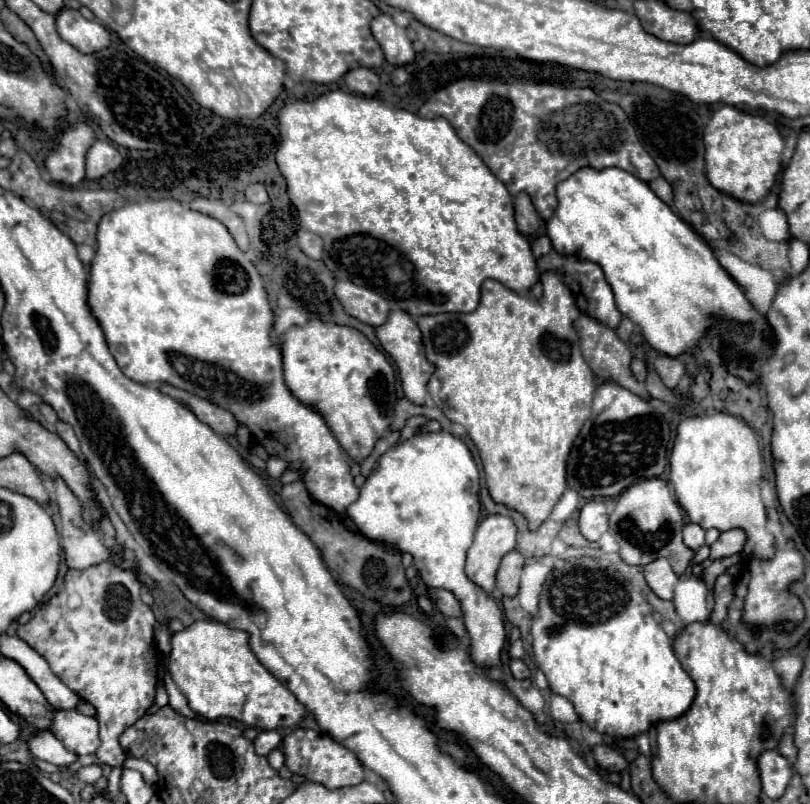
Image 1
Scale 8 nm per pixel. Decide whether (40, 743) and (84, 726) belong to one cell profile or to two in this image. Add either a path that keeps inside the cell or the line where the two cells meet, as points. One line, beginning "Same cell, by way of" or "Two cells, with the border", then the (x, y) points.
Two cells, with the border (50, 730), (68, 751), (72, 751), (72, 753), (78, 756)

